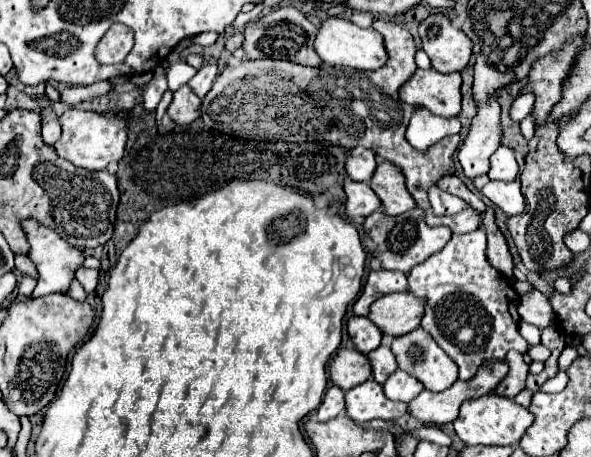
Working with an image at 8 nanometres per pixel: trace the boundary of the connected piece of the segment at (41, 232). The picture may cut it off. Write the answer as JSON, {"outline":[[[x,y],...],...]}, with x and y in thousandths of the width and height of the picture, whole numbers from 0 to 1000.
{"outline":[[[39,479],[36,497],[39,497],[46,527],[49,527],[49,554],[46,558],[56,571],[56,580],[63,584],[63,597],[66,597],[66,615],[63,615],[63,628],[56,632],[56,650],[76,650],[76,646],[86,646],[86,641],[113,641],[113,632],[117,632],[117,624],[127,606],[127,593],[144,571],[140,545],[120,540],[120,532],[113,532],[93,505],[86,505],[83,497],[76,497],[73,488],[66,488],[59,479],[46,479],[46,484]]]}

